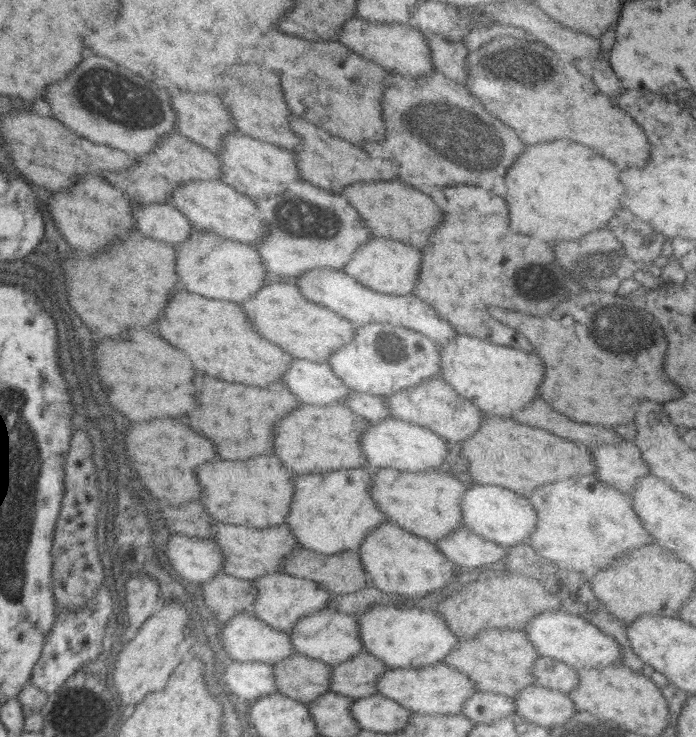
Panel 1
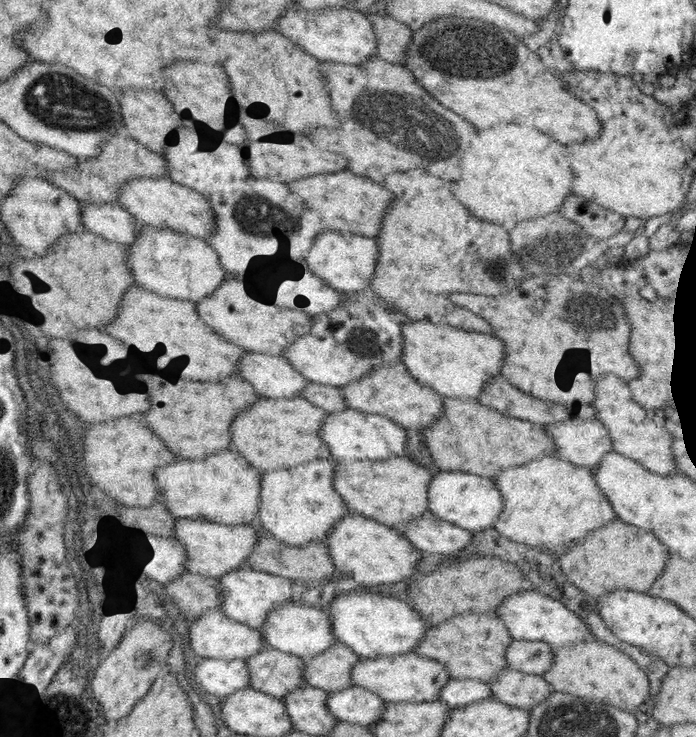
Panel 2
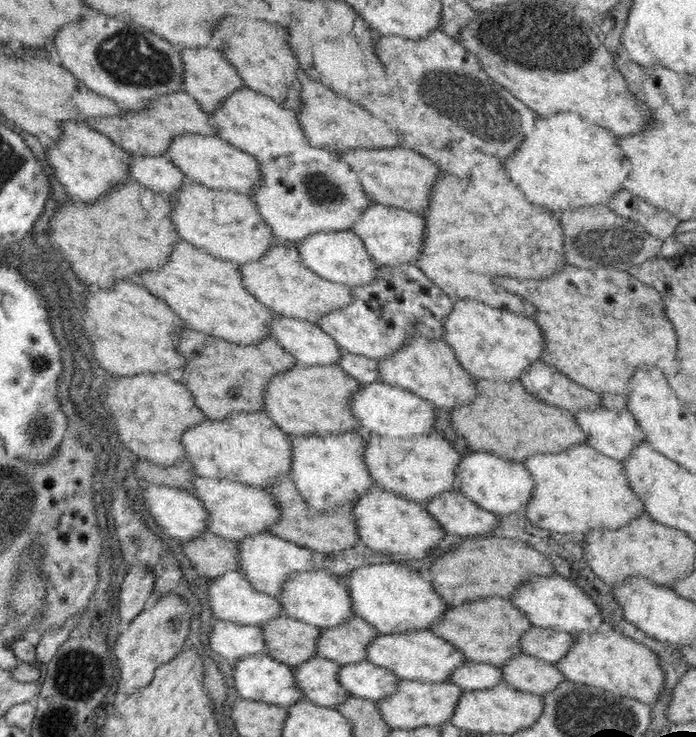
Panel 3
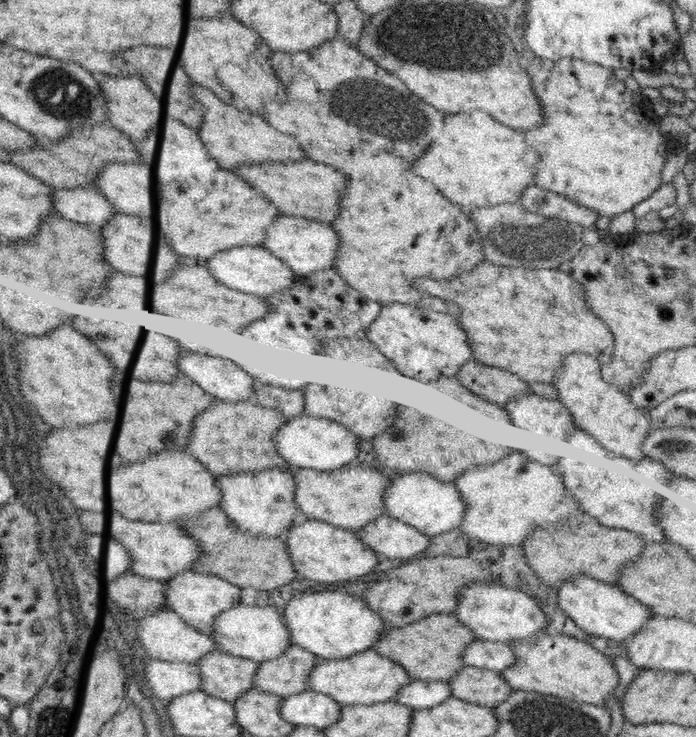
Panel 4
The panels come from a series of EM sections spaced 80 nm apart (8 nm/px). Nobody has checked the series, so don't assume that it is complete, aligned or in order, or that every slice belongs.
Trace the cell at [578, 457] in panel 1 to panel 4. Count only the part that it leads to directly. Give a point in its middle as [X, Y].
[436, 437]

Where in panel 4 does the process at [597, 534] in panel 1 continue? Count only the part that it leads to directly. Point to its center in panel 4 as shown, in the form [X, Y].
[509, 500]

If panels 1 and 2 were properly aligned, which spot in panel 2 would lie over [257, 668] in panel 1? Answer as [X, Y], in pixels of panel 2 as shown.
[243, 668]

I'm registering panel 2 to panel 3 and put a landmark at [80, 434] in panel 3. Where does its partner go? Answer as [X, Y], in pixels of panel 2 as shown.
[36, 480]

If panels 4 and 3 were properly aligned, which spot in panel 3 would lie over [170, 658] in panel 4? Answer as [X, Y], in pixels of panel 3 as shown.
[222, 616]

